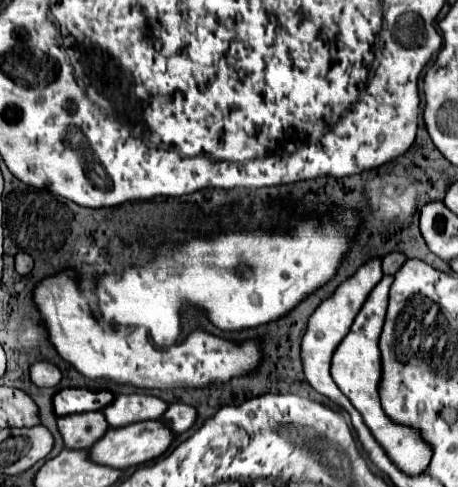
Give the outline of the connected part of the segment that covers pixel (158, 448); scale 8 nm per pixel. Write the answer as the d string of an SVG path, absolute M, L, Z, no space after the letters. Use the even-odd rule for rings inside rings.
M141 421L141 423L121 427L121 429L109 429L101 437L101 441L97 441L97 445L93 445L89 449L89 459L93 459L93 463L125 471L129 467L137 467L141 463L147 463L147 461L159 457L171 445L173 437L175 437L175 433L171 433L169 427L159 421Z

